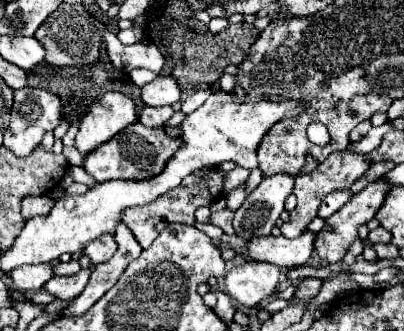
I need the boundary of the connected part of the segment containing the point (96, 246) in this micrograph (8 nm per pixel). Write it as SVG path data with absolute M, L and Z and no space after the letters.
M104 233L104 235L100 235L100 237L96 237L96 241L90 241L86 247L84 247L84 251L82 251L82 255L88 255L90 257L90 261L94 263L94 265L98 265L98 263L104 263L104 261L108 261L114 253L116 253L116 241L114 241L114 235L112 233Z

